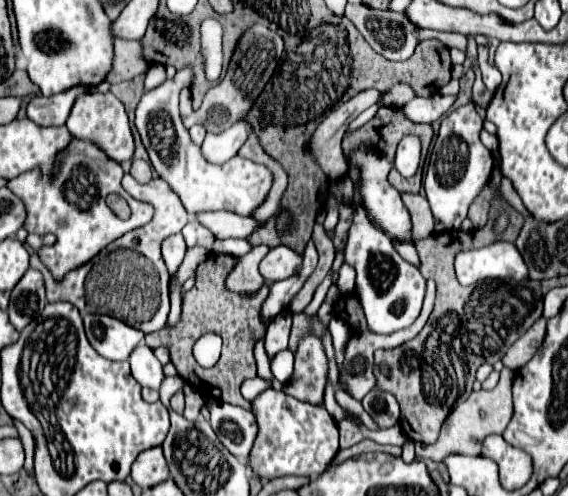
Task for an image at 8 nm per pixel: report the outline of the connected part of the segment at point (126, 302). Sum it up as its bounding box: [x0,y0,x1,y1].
[29,173,189,335]

